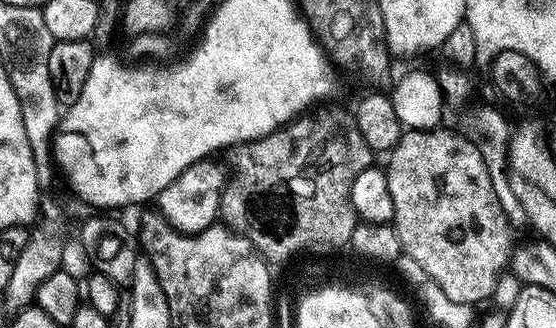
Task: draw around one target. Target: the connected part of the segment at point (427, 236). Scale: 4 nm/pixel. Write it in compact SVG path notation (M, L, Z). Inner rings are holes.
M447 126L439 128L431 128L429 132L414 132L411 130L405 131L401 135L399 143L392 149L387 157L386 171L388 173L388 185L390 186L390 196L394 198L394 218L391 220L391 225L395 228L398 238L404 247L403 255L409 256L418 264L428 275L433 283L438 285L442 290L442 294L446 294L446 298L450 298L459 304L471 304L479 306L480 303L491 301L492 292L498 284L498 280L502 273L509 267L512 250L514 247L513 226L503 213L503 208L499 204L499 199L496 197L497 185L492 184L492 176L488 173L488 164L484 161L482 153L476 149L476 144L472 140L467 140L464 136L459 136L456 132L451 132Z

